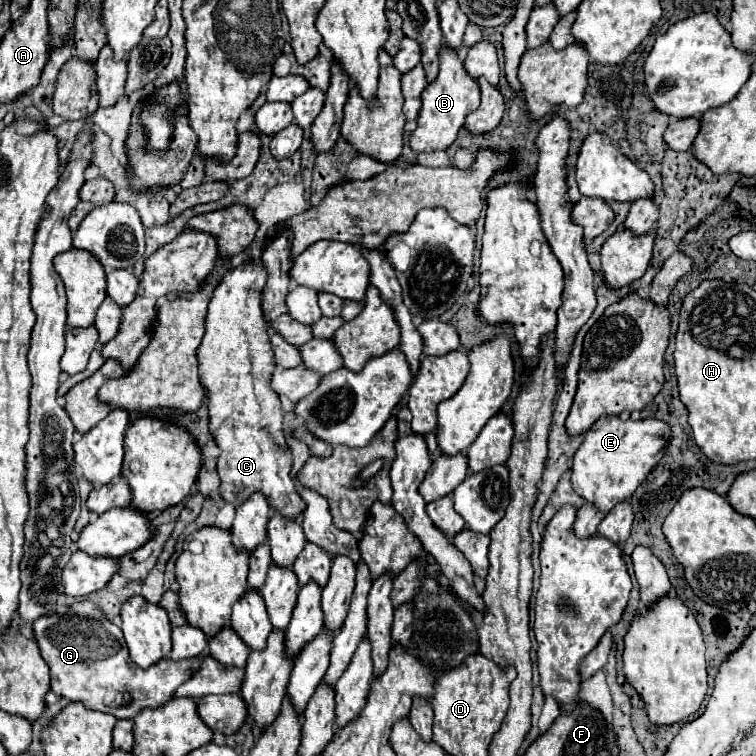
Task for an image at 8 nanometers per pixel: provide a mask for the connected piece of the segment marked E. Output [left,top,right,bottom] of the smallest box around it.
[571,415,669,539]

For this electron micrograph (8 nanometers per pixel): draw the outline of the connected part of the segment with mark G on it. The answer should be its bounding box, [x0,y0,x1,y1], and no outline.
[33,601,245,719]

